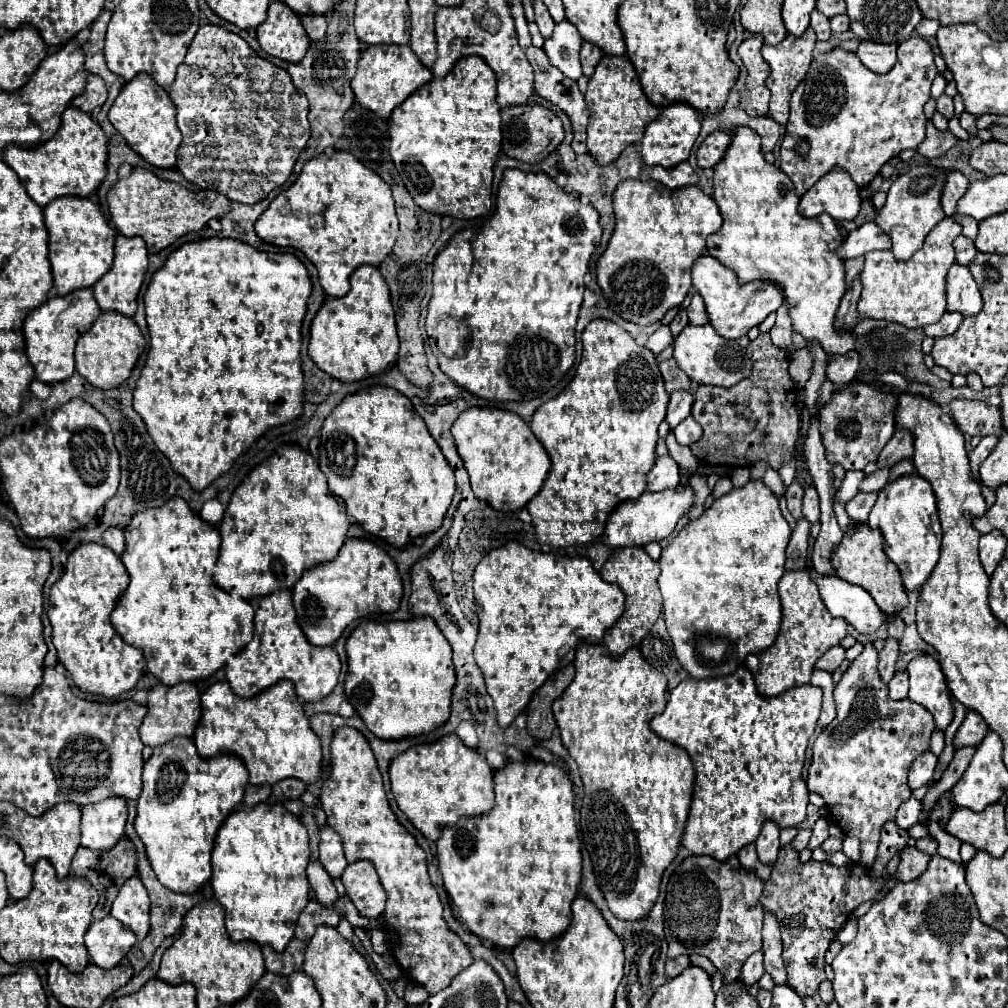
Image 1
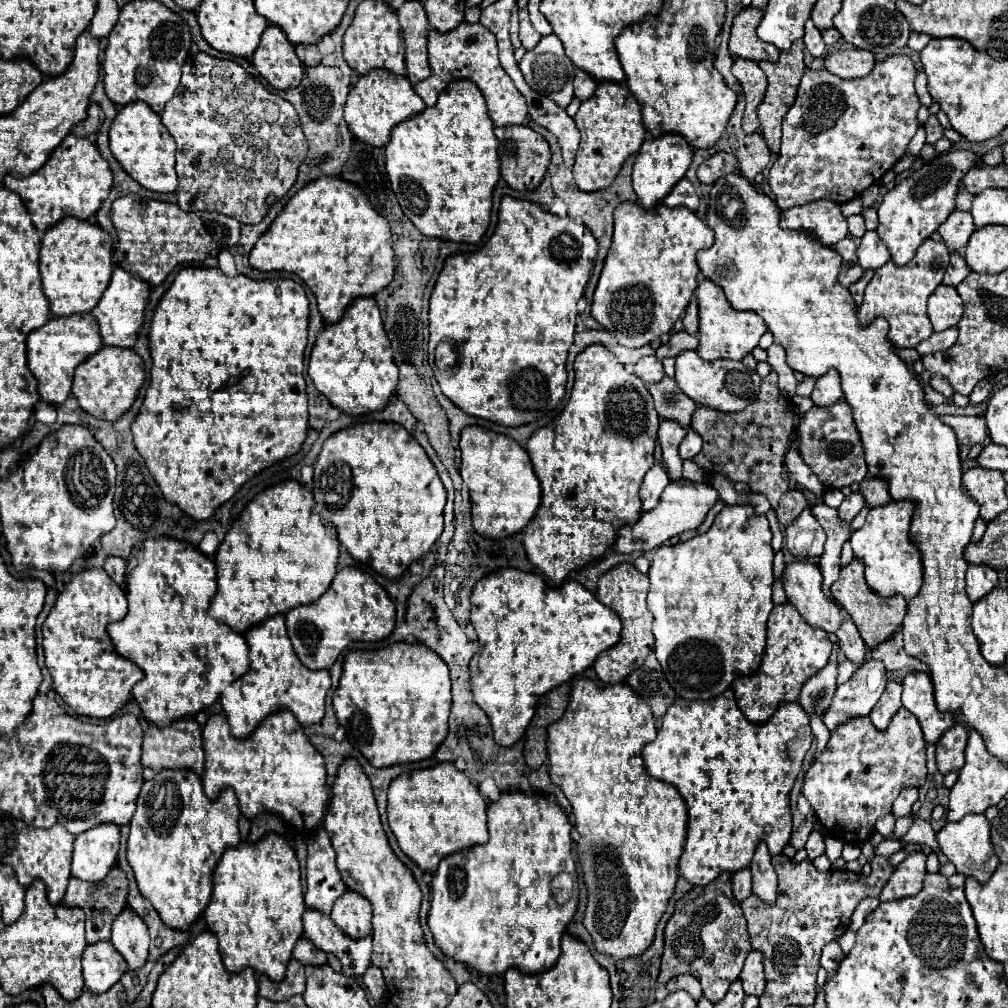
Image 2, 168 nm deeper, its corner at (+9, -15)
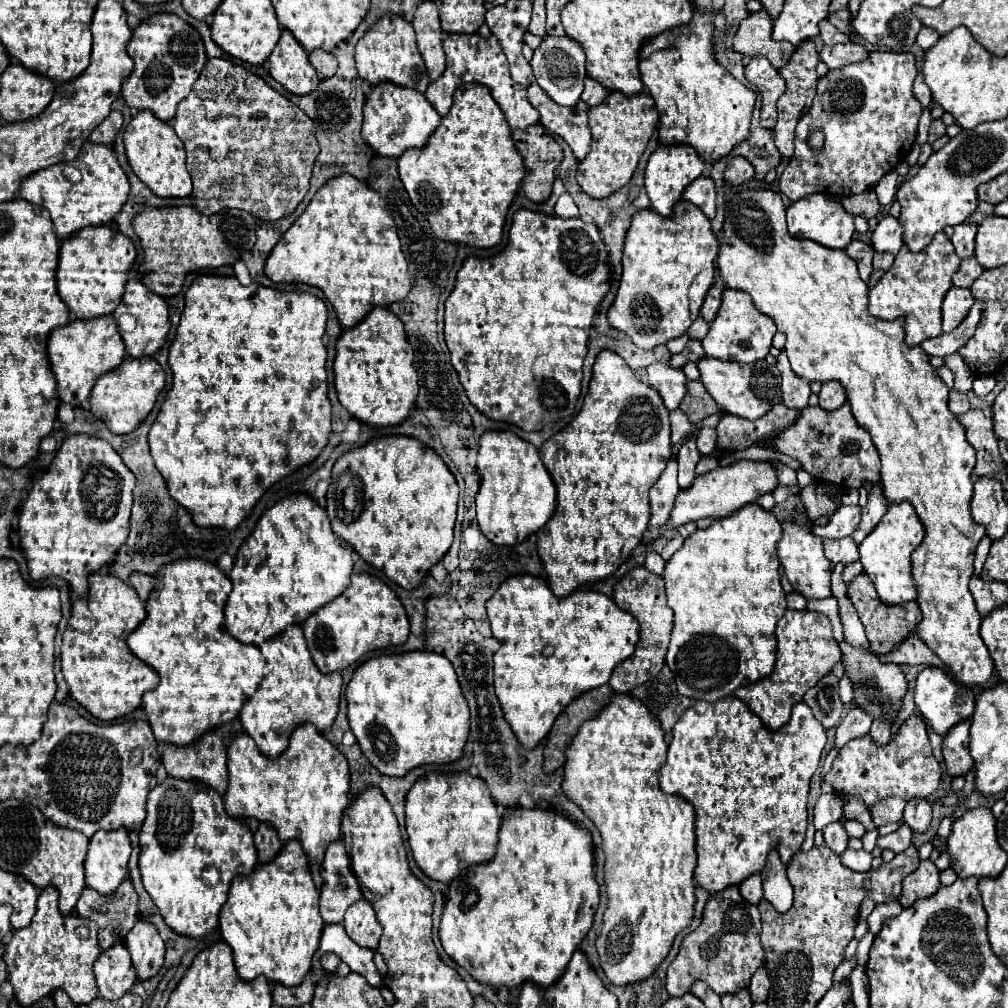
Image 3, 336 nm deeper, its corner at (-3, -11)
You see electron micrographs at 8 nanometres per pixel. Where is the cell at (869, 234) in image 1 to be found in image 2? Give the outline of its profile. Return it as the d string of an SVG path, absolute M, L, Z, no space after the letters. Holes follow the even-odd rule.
M866 232L856 250L856 256L858 256L858 264L862 270L876 270L888 262L890 252L884 248L876 232Z

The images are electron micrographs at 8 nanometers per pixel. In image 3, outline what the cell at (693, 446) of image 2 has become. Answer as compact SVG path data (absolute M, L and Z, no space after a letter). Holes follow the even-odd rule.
M702 428L696 438L700 454L710 454L716 448L716 428Z

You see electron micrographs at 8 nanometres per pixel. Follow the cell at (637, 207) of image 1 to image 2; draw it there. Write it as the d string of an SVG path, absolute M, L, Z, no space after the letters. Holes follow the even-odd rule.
M622 202L614 210L614 238L610 252L604 260L604 268L594 292L592 316L608 330L614 332L618 342L626 348L640 348L670 332L674 322L686 310L698 282L696 252L710 248L714 242L714 230L708 228L690 208L668 208L662 202L654 208L642 208L638 202Z

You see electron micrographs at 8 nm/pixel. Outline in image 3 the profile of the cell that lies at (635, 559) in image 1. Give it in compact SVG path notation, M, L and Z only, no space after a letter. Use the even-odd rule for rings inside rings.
M638 566L634 570L630 570L616 584L614 602L622 610L630 612L640 624L640 640L636 644L634 654L626 662L618 664L618 668L612 672L610 682L608 682L614 692L628 694L630 690L634 690L636 686L644 684L648 678L656 676L662 670L664 658L666 658L666 650L668 650L668 642L670 642L670 634L672 634L672 628L674 628L674 616L672 616L672 610L666 604L662 576L656 576L656 574L648 572L644 566Z

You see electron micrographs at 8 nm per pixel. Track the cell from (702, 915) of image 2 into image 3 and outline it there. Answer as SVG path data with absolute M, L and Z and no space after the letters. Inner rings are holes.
M738 886L722 890L718 896L712 896L704 908L702 924L698 930L690 932L676 956L668 966L666 990L670 996L684 996L690 992L696 980L706 982L718 996L732 994L742 988L748 988L752 974L764 964L764 950L760 944L760 914L754 904L744 906L744 900L738 892Z

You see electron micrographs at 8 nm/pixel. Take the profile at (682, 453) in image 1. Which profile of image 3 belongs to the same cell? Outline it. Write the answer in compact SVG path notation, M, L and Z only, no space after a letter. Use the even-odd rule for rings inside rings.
M702 456L695 468L696 476L704 475L707 472L718 468L719 466L719 461L715 458L712 458L710 456Z

